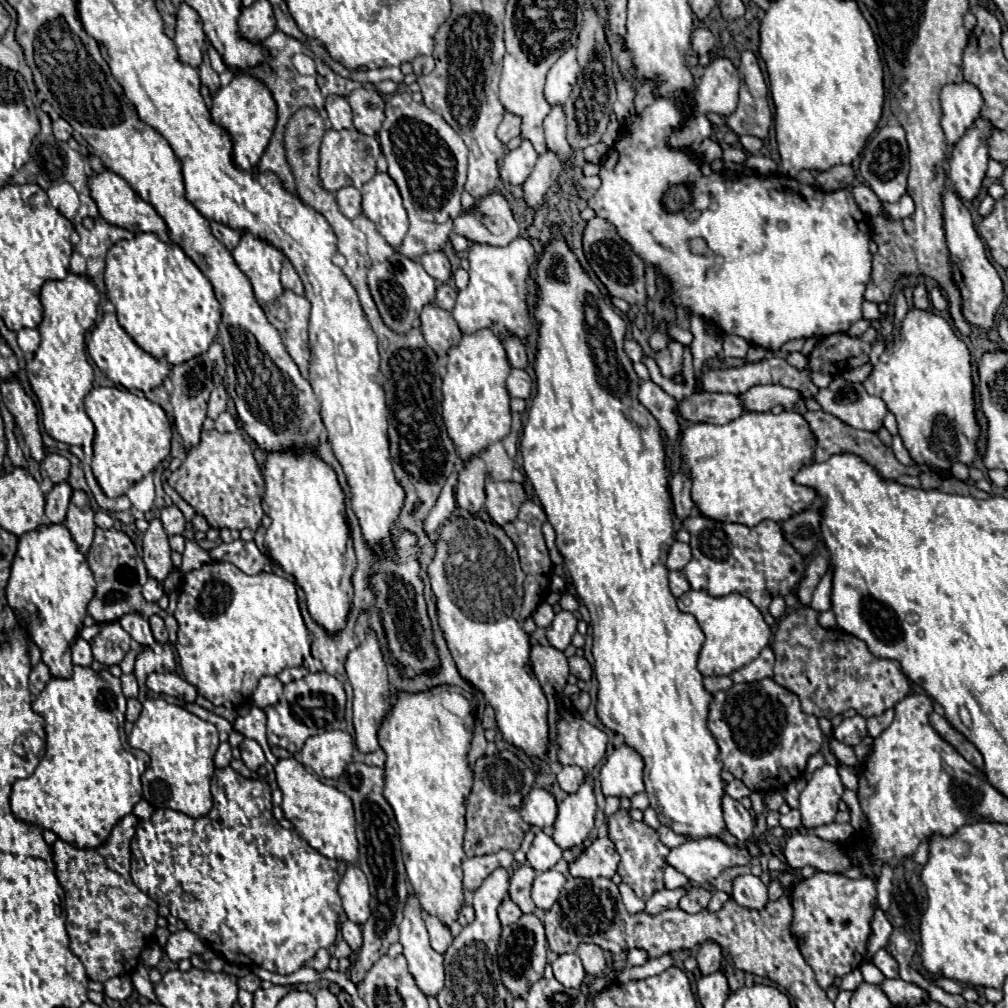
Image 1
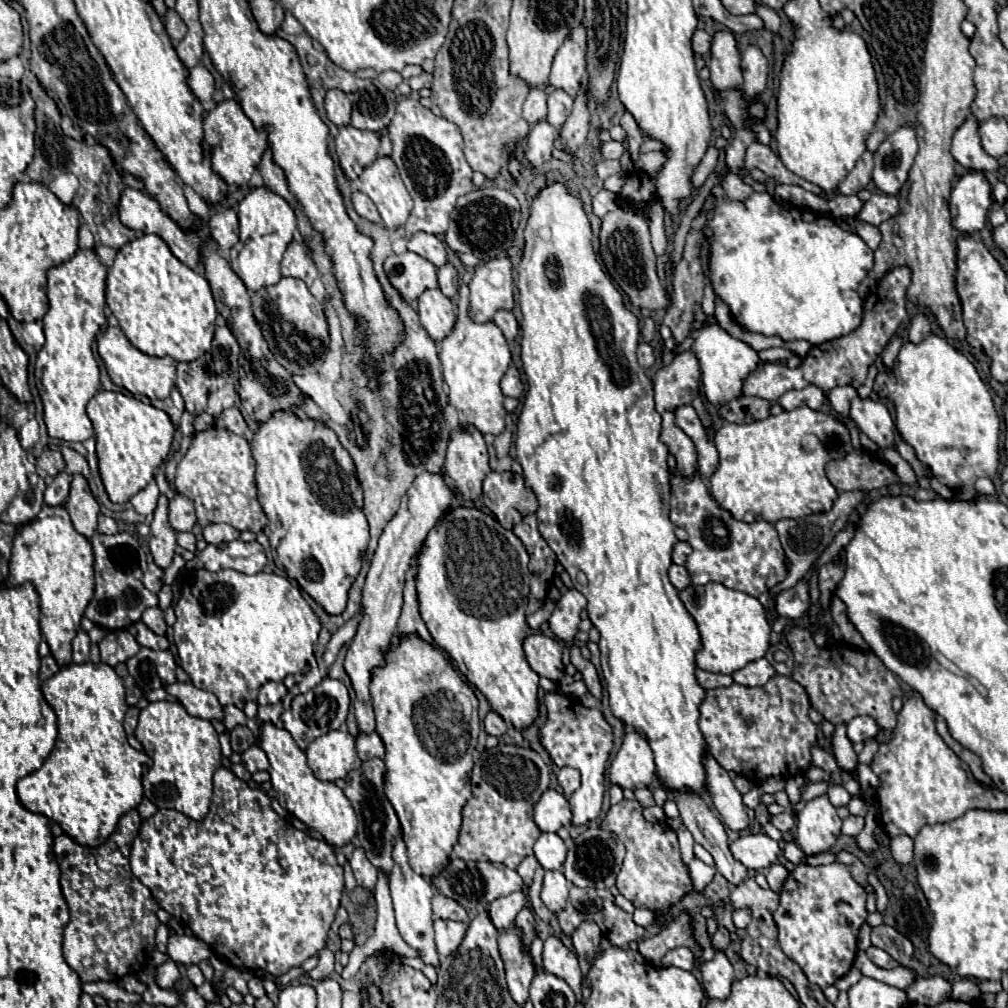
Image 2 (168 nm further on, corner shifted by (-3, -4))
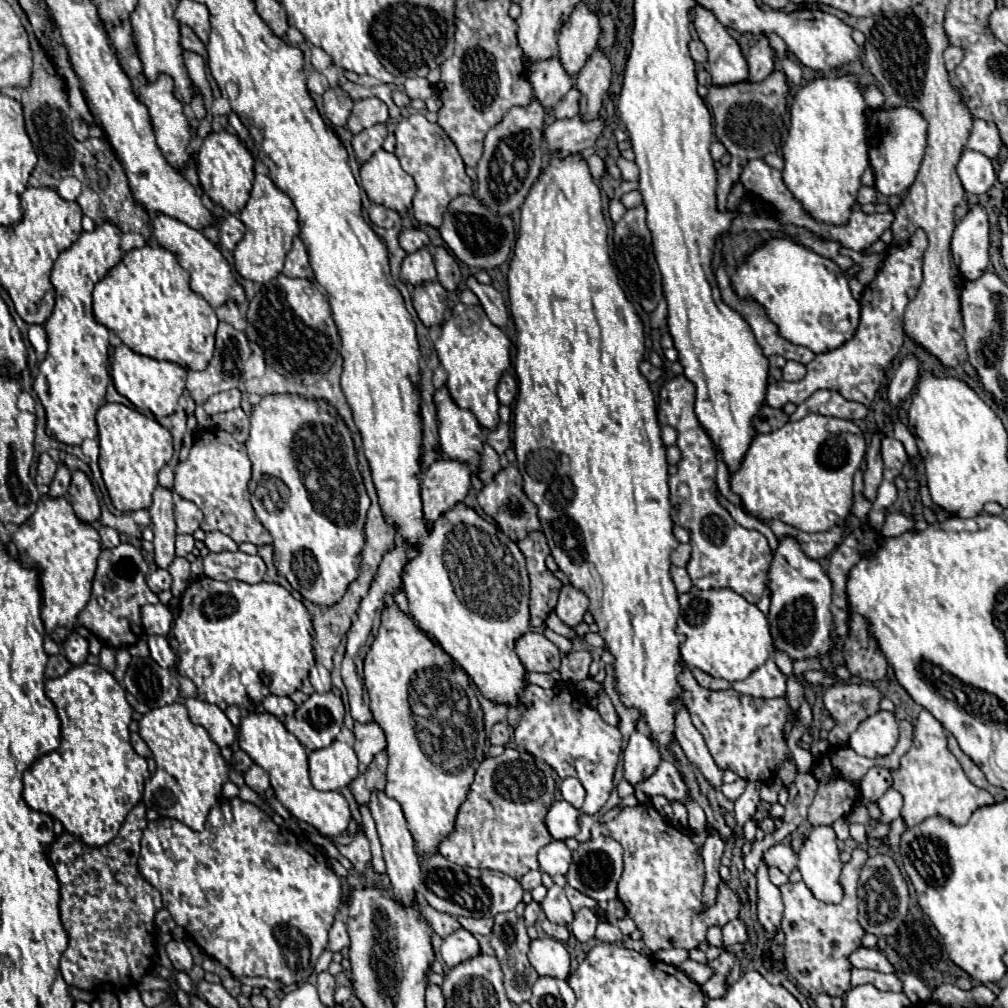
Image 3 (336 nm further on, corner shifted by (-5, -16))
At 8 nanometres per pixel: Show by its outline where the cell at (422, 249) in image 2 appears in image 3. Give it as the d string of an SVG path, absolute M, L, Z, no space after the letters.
M403 228L399 232L399 244L401 244L403 250L415 252L417 248L429 246L431 242L429 242L429 238L427 238L427 234L423 230L419 230L419 228Z

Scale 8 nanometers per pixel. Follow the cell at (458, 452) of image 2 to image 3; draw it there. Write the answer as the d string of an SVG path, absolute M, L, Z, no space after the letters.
M443 386L433 396L439 422L441 450L447 458L477 466L483 450L483 430L473 412L459 408Z

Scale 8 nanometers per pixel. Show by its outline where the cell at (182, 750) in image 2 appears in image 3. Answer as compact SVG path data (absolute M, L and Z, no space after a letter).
M173 702L143 714L139 720L139 734L151 748L157 762L155 774L145 784L145 806L161 816L187 824L191 830L201 830L209 810L221 796L223 784L229 780L229 766L223 760L219 746L209 738L203 726L197 726L189 720L187 708L181 702Z

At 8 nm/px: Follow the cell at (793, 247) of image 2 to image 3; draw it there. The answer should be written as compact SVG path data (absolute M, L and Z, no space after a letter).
M773 238L737 268L733 274L733 288L737 288L741 296L751 294L761 302L767 308L769 318L779 326L781 336L821 354L839 348L857 330L861 316L859 302L851 296L847 282L847 278L857 272L857 266L843 272L833 260L823 258L793 240Z

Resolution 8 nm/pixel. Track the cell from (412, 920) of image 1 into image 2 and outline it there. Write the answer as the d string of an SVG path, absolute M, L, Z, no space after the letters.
M399 838L399 844L395 846L393 852L395 868L389 876L389 886L391 886L391 896L393 896L393 908L395 908L395 918L397 918L397 930L401 938L419 952L419 958L429 964L439 968L439 958L435 950L435 940L433 940L433 912L431 912L431 898L435 896L435 888L431 882L427 882L423 876L415 874L411 866L407 864L405 856L405 844L403 838Z

